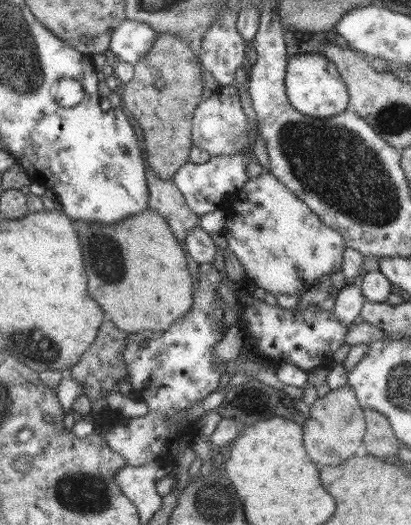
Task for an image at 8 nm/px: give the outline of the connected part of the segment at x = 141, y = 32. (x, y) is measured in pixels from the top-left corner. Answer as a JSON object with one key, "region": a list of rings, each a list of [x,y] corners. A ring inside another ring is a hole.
{"region":[[[124,20],[112,32],[109,51],[113,60],[135,64],[139,62],[153,46],[157,31],[147,23]]]}

